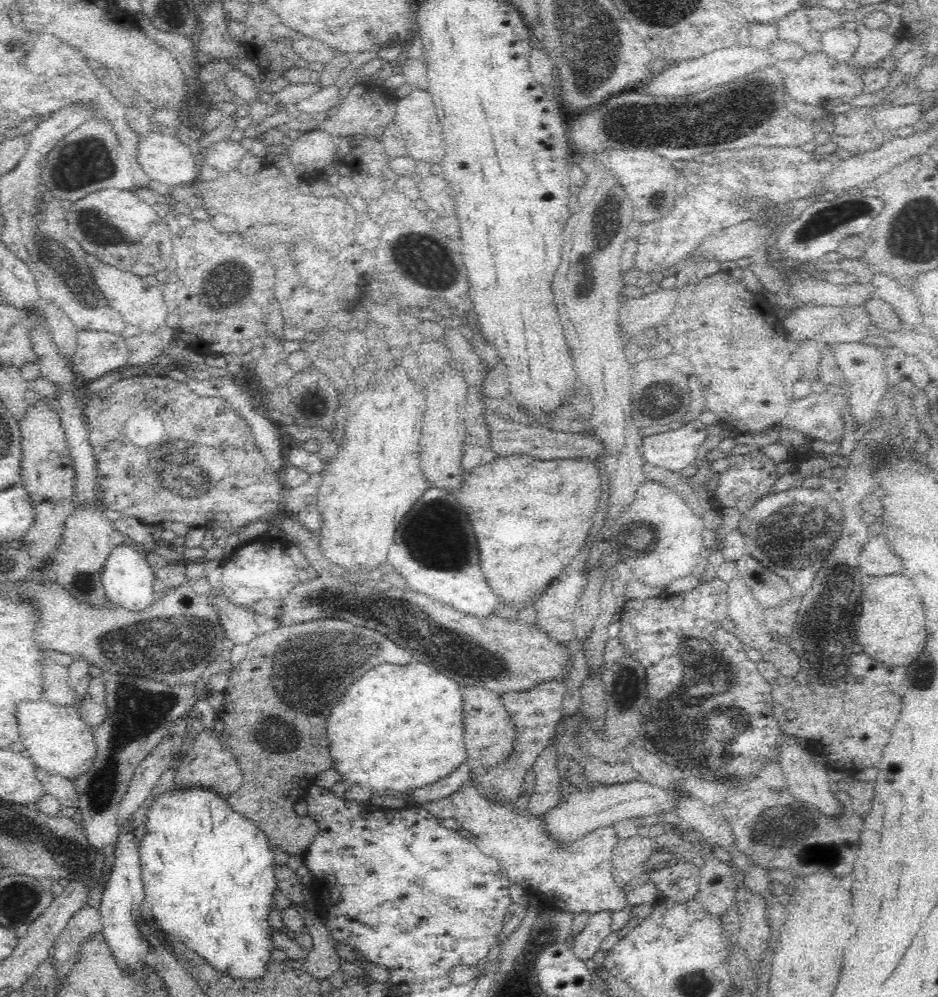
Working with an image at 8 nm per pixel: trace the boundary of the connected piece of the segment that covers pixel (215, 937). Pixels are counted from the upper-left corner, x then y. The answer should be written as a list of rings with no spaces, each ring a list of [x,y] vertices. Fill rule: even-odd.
[[[198,786],[190,790],[168,789],[164,794],[156,796],[156,800],[152,802],[152,806],[146,812],[146,824],[144,826],[146,826],[146,836],[140,842],[140,862],[141,878],[145,890],[142,904],[147,909],[147,913],[156,920],[161,929],[164,928],[170,934],[178,936],[182,942],[186,942],[190,946],[190,949],[206,959],[214,972],[217,970],[222,975],[230,975],[238,978],[238,980],[248,979],[253,981],[263,977],[267,964],[273,960],[270,957],[270,952],[275,948],[271,941],[272,932],[268,930],[270,928],[268,914],[270,914],[270,904],[272,904],[272,892],[276,890],[274,854],[268,845],[265,834],[248,818],[231,810],[227,798],[217,794],[214,790],[199,788]]]

